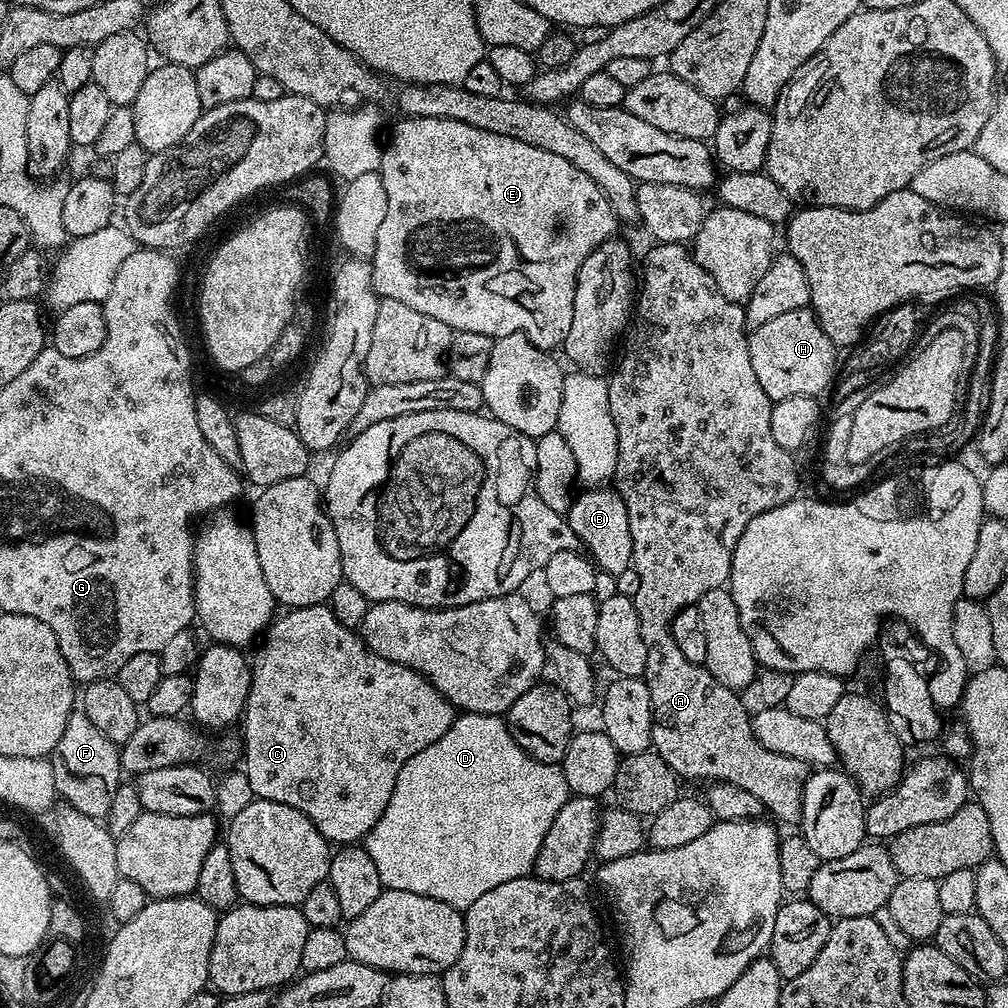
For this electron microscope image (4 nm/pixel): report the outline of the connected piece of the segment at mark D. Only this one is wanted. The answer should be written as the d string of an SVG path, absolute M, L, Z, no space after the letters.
M464 712L457 715L450 730L446 730L446 734L438 738L438 742L430 742L426 750L418 750L418 754L414 754L414 758L410 758L410 762L402 766L394 782L394 794L390 794L390 802L386 802L386 810L382 810L382 818L378 818L376 825L364 837L362 847L370 854L370 858L374 858L374 867L378 869L378 878L384 888L410 890L410 894L438 898L438 902L446 902L446 906L463 910L478 902L478 898L482 898L486 890L494 890L494 886L502 886L502 882L522 878L535 869L542 838L546 838L546 830L550 830L558 810L562 810L569 795L563 767L560 764L547 764L526 754L526 750L522 750L518 742L514 742L503 715L490 712Z

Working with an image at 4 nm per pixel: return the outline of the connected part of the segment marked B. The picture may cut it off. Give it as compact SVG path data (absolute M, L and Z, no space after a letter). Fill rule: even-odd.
M592 486L573 499L566 513L566 528L584 543L583 551L593 564L611 576L622 574L622 570L632 567L632 539L630 538L630 518L626 518L626 506L620 493L608 486Z

